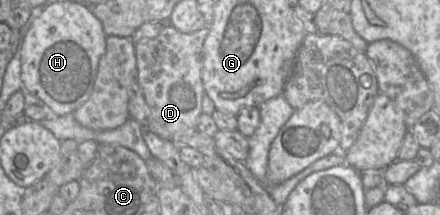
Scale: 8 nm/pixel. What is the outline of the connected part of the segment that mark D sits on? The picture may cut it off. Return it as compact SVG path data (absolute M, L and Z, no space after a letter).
M166 25L159 35L135 45L137 60L136 80L149 107L146 130L177 145L186 131L197 129L205 95L202 83L203 44L209 28L186 34Z

